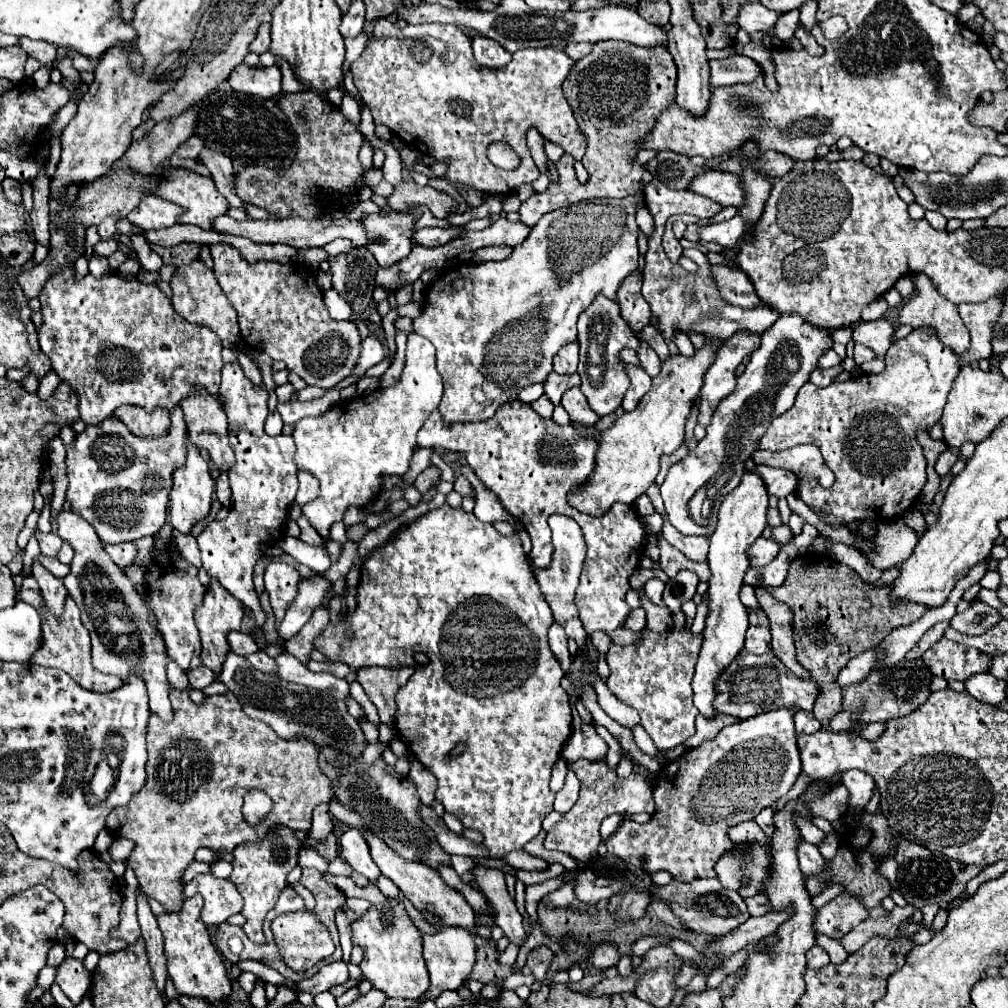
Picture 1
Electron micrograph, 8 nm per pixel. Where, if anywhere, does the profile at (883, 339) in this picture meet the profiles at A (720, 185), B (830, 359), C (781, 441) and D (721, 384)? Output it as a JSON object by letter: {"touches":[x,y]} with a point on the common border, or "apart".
{"A":"apart","B":"apart","C":{"touches":[889,349]},"D":"apart"}

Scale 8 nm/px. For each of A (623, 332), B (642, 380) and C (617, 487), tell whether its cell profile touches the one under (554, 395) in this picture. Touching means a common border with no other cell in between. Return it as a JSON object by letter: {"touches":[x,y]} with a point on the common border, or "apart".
{"A":{"touches":[580,377]},"B":"apart","C":"apart"}

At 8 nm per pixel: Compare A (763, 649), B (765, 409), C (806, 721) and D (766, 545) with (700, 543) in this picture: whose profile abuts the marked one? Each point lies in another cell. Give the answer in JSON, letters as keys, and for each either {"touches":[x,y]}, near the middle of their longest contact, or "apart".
{"A":"apart","B":{"touches":[682,532]},"C":"apart","D":"apart"}

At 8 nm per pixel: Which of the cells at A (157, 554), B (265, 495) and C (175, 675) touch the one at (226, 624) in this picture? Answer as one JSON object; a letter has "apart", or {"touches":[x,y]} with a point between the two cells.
{"A":{"touches":[196,624]},"B":{"touches":[227,591]},"C":"apart"}

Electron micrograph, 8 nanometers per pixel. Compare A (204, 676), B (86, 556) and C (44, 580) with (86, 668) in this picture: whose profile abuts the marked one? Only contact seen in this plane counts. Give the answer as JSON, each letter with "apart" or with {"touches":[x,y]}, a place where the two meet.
{"A":"apart","B":{"touches":[90,641]},"C":{"touches":[49,607]}}

